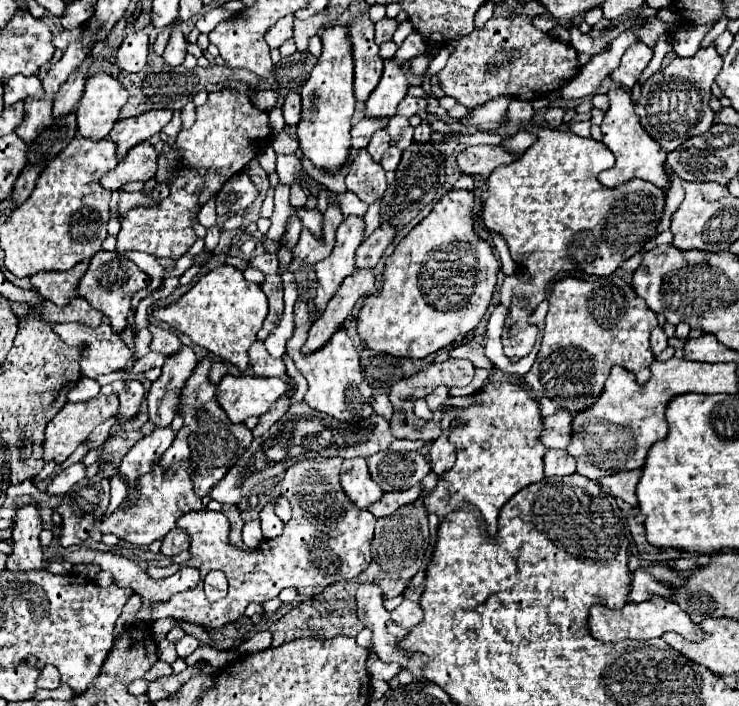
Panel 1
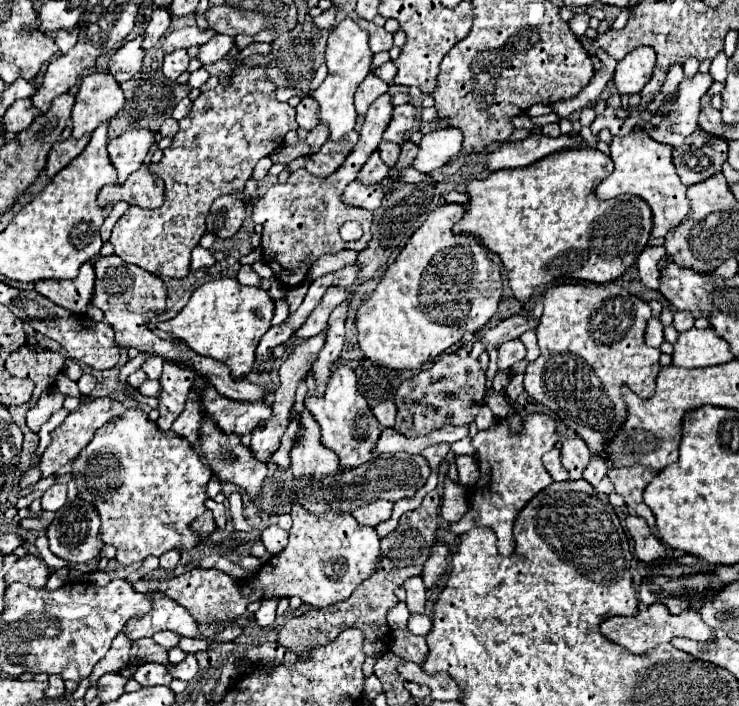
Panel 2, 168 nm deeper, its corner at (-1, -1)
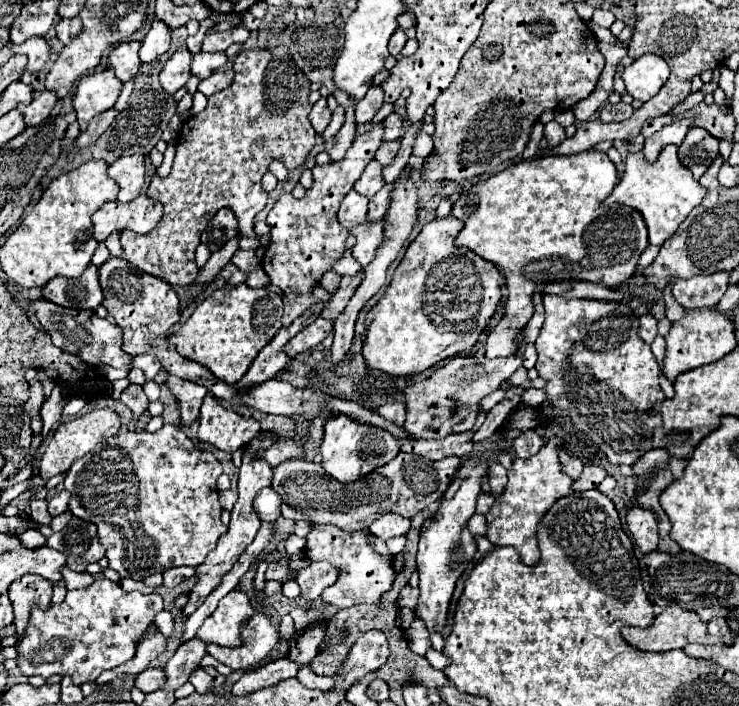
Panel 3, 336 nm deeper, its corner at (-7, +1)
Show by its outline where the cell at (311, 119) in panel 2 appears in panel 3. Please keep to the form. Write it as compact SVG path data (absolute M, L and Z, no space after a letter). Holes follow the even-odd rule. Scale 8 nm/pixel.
M322 96L314 106L312 106L312 112L310 112L310 124L314 126L314 130L316 130L316 134L322 134L324 132L324 128L330 124L330 110L328 110L328 106L326 106L326 98Z

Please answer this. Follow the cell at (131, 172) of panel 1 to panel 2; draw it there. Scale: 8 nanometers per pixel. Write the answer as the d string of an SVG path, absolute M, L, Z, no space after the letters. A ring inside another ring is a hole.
M142 166L126 180L124 186L112 184L100 190L98 204L102 208L116 202L128 202L130 206L140 206L148 210L160 208L164 202L164 184L160 184L160 180L156 180L156 176L152 176L148 168Z

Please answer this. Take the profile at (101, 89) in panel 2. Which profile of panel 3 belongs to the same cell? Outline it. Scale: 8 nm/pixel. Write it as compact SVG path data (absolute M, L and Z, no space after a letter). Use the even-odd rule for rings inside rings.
M110 68L104 72L84 76L78 82L78 90L74 94L74 110L78 114L80 130L86 130L88 122L94 116L110 110L116 104L120 88L122 82L116 78L114 70Z

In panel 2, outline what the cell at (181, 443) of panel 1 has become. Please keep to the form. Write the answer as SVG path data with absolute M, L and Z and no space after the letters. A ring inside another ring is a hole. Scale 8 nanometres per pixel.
M190 390L188 400L186 400L186 408L184 412L174 420L172 430L176 434L180 434L182 438L186 438L190 444L194 444L200 436L200 394L196 390Z

